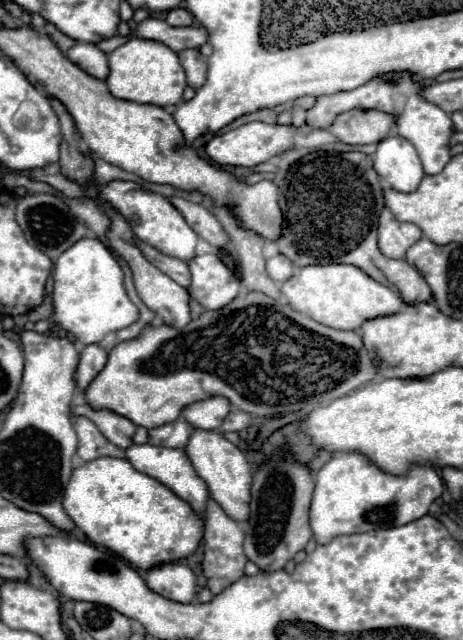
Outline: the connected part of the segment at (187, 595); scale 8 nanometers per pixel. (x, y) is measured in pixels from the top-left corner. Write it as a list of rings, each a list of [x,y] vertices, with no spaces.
[[[180,562],[158,564],[150,568],[146,584],[152,588],[152,592],[174,602],[192,602],[198,590],[194,572]]]

